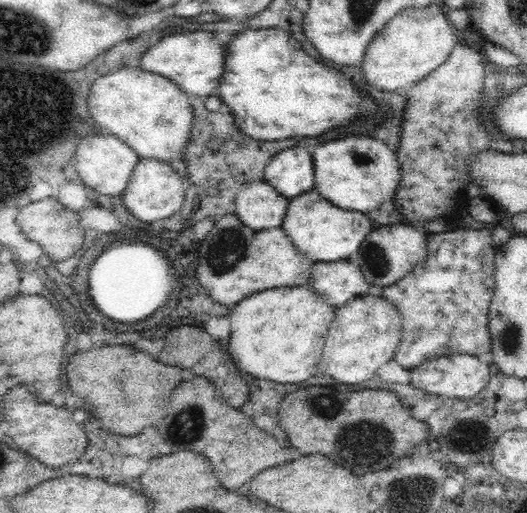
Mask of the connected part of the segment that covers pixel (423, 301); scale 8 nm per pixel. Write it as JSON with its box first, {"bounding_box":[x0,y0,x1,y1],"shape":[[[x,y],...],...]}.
{"bounding_box":[383,228,497,369],"shape":[[[457,228],[445,233],[429,233],[427,257],[413,268],[411,273],[383,289],[383,297],[389,299],[403,319],[403,341],[395,353],[395,361],[405,369],[415,367],[429,359],[454,353],[469,353],[477,357],[490,351],[491,340],[488,330],[488,309],[495,290],[495,256],[497,246],[491,240],[491,228]]]}

